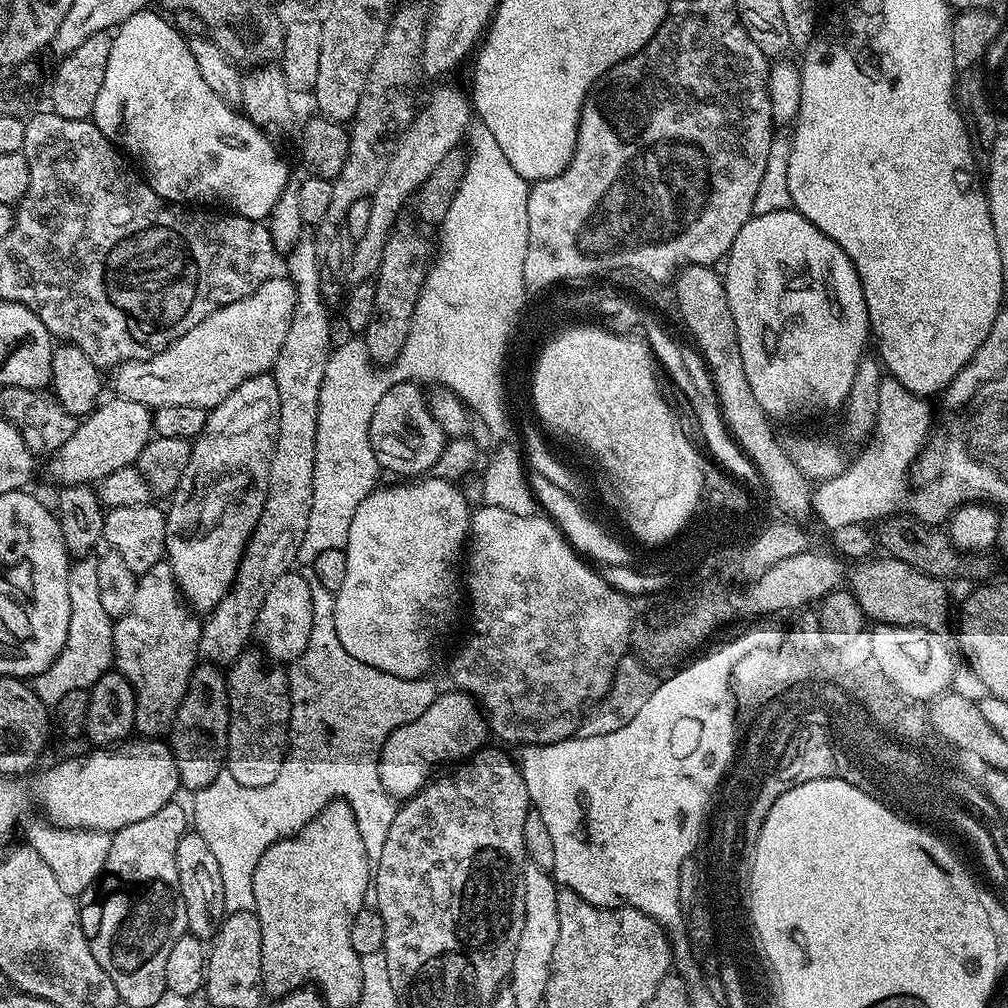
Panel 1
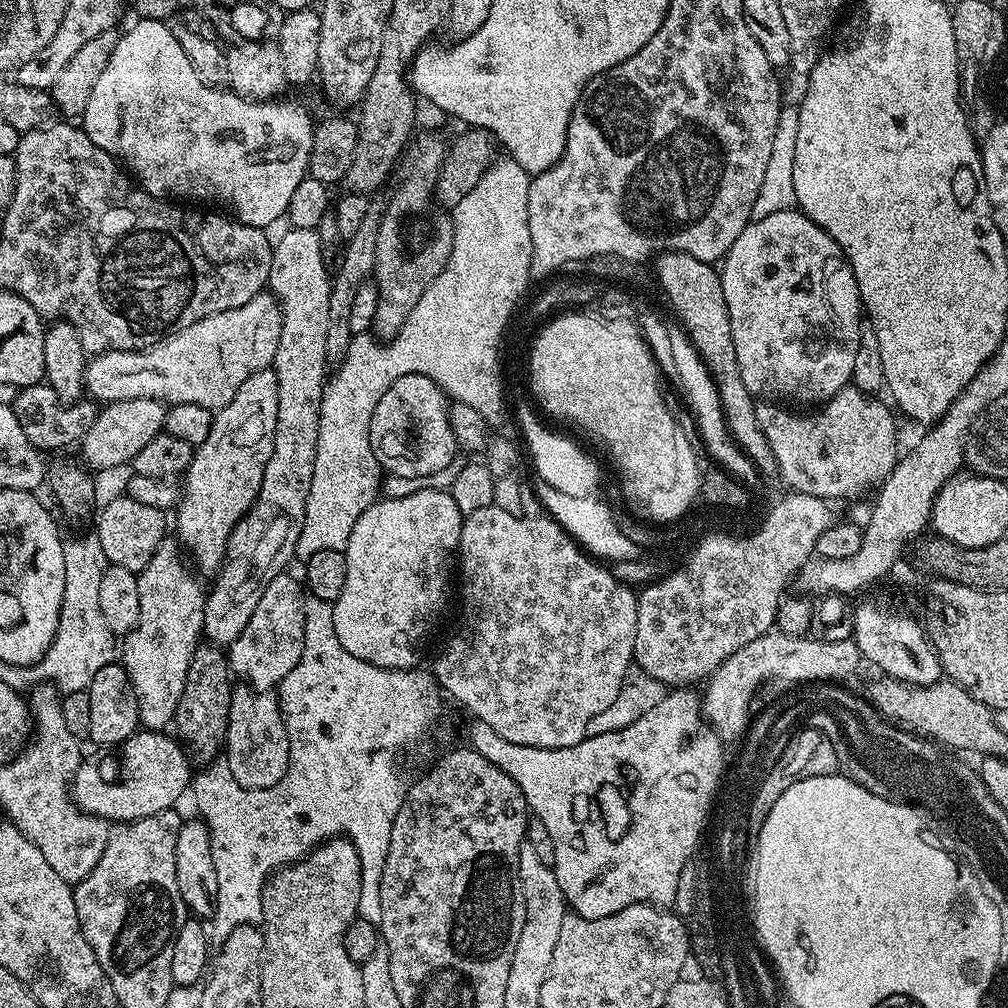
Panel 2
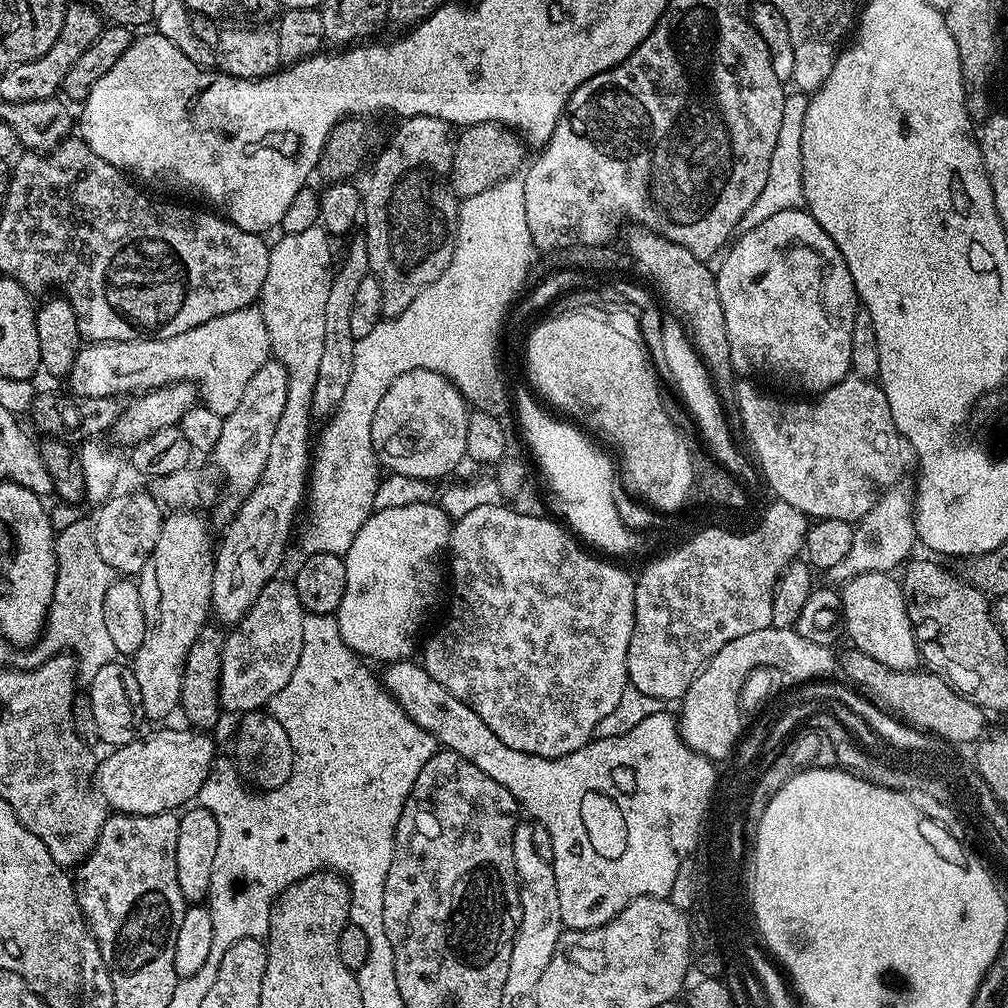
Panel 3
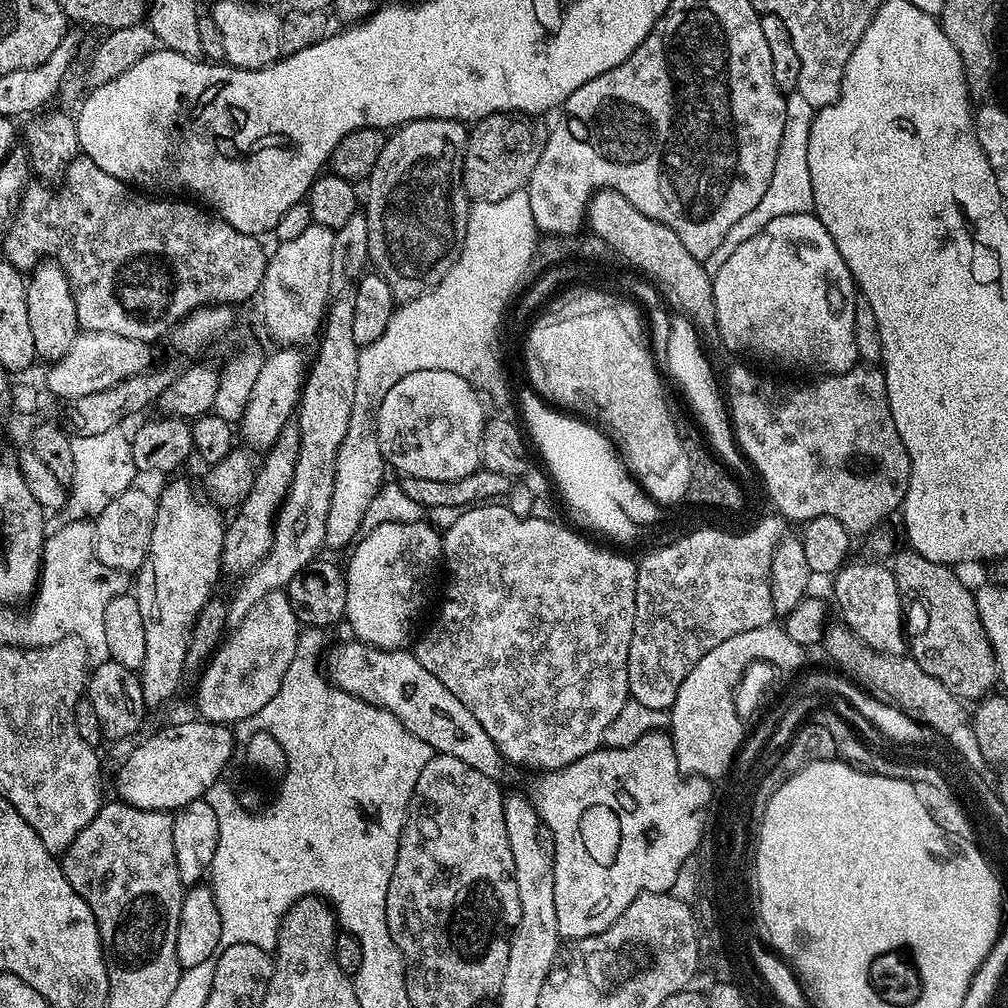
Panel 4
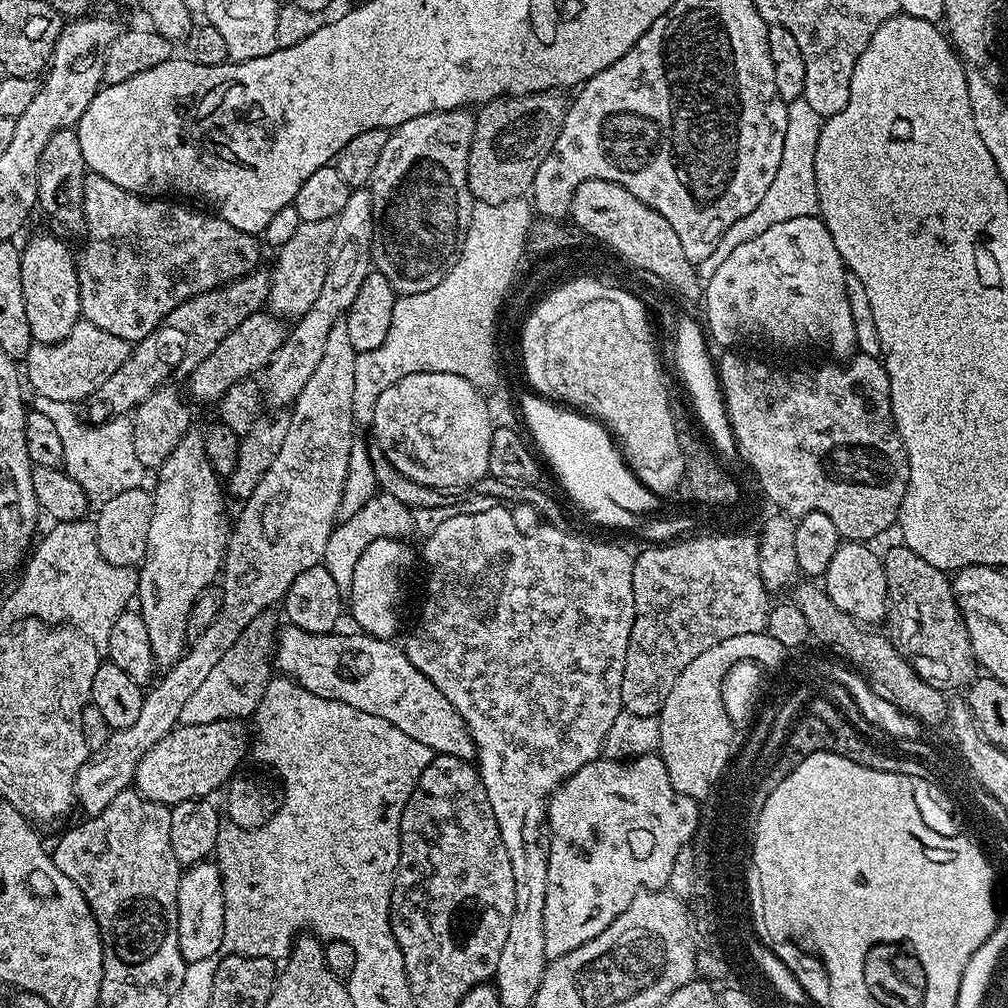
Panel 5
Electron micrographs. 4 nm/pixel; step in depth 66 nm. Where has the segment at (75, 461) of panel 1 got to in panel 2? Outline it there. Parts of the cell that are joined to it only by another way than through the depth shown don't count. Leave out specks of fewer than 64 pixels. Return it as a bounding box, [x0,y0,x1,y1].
[78,398,166,469]

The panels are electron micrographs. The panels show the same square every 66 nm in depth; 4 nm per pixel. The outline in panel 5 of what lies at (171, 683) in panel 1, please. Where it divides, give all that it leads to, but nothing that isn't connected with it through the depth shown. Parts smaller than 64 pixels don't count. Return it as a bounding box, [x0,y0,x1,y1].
[138,430,230,669]

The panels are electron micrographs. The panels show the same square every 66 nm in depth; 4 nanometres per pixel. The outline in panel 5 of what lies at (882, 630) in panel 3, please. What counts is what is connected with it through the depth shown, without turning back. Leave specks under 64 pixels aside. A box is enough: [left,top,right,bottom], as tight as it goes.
[822,542,888,626]

